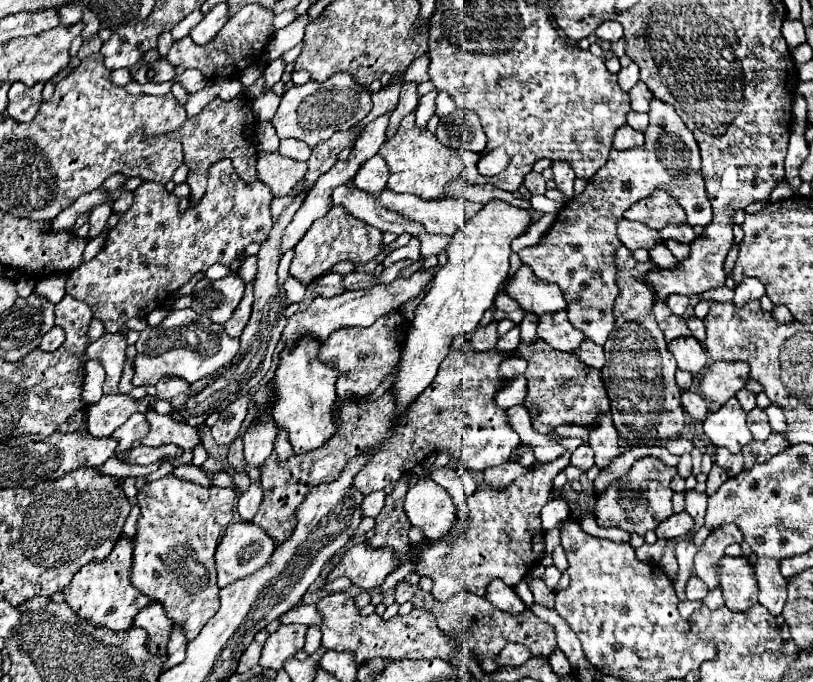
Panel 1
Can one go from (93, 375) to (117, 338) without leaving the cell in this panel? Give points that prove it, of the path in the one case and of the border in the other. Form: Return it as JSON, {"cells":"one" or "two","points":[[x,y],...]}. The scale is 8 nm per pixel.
{"cells":"two","points":[[85,362],[88,362],[89,360],[99,361],[102,364],[102,367],[105,369],[103,395]]}

